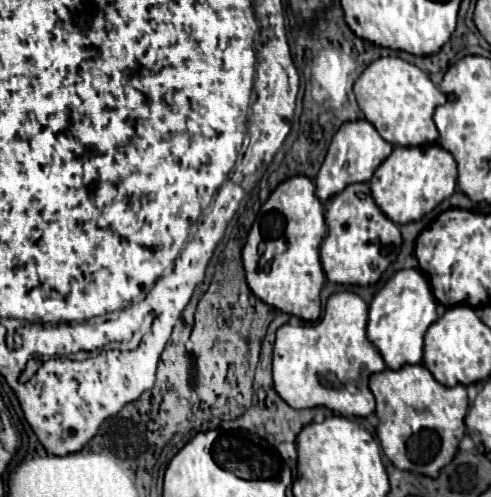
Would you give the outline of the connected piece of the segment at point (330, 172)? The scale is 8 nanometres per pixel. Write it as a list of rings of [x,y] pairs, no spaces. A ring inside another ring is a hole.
[[[357,120],[357,122],[345,122],[337,134],[333,136],[331,144],[329,144],[329,150],[327,150],[327,156],[325,156],[325,162],[315,178],[315,184],[317,184],[317,190],[315,194],[319,196],[321,202],[325,202],[327,198],[339,194],[345,186],[349,184],[355,184],[355,182],[367,182],[371,180],[375,168],[379,168],[379,164],[393,152],[393,146],[383,140],[379,136],[379,132],[375,130],[375,126],[367,120]]]

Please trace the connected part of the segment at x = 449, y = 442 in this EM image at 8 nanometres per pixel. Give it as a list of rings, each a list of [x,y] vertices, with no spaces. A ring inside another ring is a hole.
[[[409,364],[399,370],[383,370],[371,376],[369,388],[377,400],[377,438],[381,442],[383,452],[389,456],[389,460],[401,468],[401,470],[411,470],[427,476],[435,476],[443,464],[451,462],[451,456],[455,456],[459,448],[459,430],[461,438],[465,436],[465,414],[469,407],[469,399],[466,387],[463,384],[457,386],[443,386],[439,384],[433,374],[423,366],[423,364]]]

